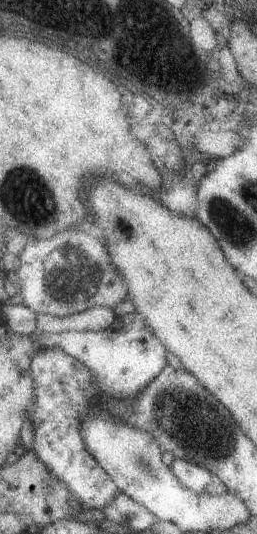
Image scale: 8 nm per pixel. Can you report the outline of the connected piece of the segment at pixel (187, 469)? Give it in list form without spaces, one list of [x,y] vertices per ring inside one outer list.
[[[173,458],[170,468],[177,481],[197,495],[221,495],[227,492],[227,488],[217,479],[217,475],[209,473],[196,463]]]

